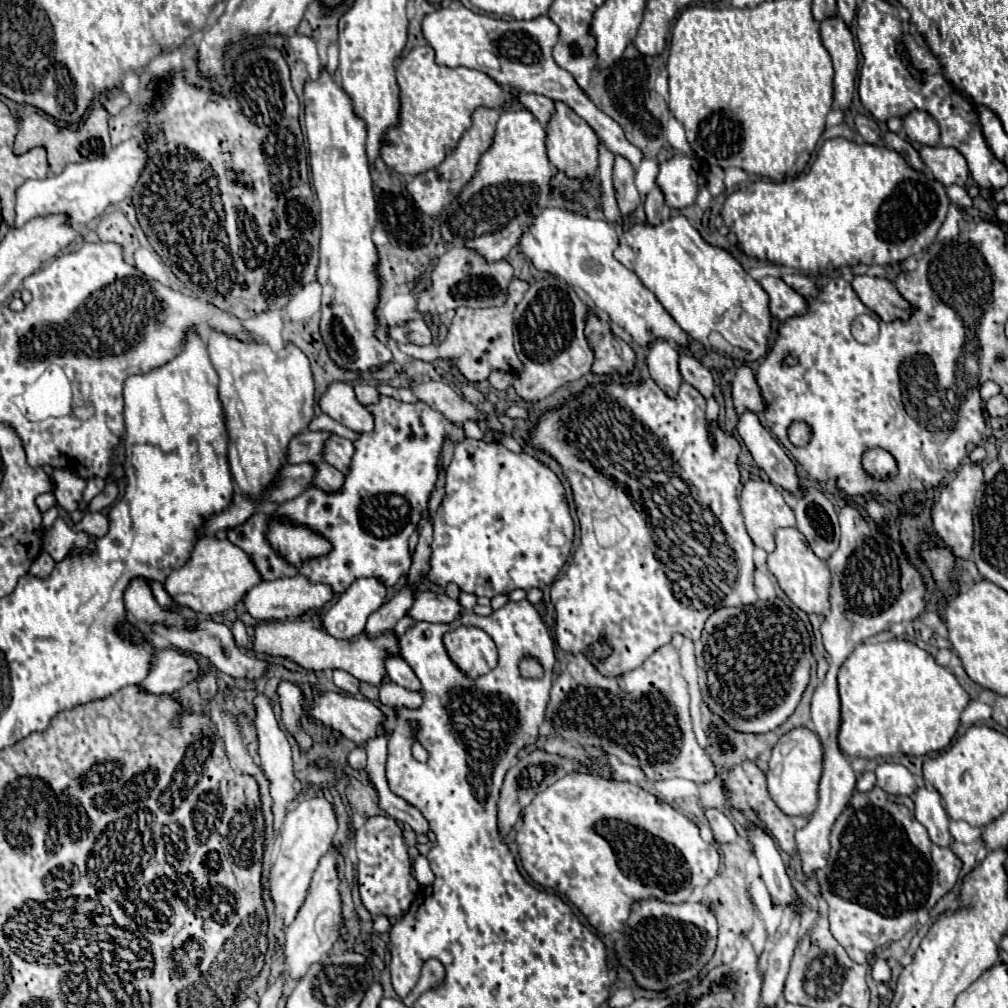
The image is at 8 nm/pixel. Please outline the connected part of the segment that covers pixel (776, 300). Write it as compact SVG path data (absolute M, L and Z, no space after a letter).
M765 277L759 283L769 295L769 311L771 311L773 317L783 321L783 319L789 319L789 317L805 313L805 309L807 309L805 297L801 297L789 285L785 285L783 279Z

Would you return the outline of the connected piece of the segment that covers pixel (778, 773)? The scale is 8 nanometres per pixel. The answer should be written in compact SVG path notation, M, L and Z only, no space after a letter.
M801 725L781 735L773 747L767 771L771 799L787 815L811 815L819 803L819 777L823 775L823 745L809 727Z

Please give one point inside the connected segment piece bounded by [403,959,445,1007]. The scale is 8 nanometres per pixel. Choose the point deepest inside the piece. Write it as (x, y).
(432, 973)

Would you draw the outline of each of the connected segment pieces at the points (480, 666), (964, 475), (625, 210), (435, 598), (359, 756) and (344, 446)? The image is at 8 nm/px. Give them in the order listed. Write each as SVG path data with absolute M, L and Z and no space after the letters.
M461 625L443 635L453 663L471 679L489 673L497 665L497 649L493 639L479 627Z
M979 463L961 465L957 475L945 485L937 503L933 505L933 529L935 529L935 533L941 537L945 547L955 551L955 555L963 557L963 559L967 559L971 555L971 549L973 549L973 509L975 507L975 493L981 487L981 483L983 483L983 469Z
M615 157L615 167L613 167L613 185L615 185L615 197L619 203L619 209L623 217L629 217L635 207L641 203L639 191L635 187L635 169L625 157Z
M415 591L413 605L407 615L415 621L427 623L451 623L459 617L461 605L455 599L449 599L445 593L433 591Z
M355 747L353 751L349 751L349 755L347 755L347 763L349 763L351 769L363 769L363 761L365 761L363 747Z
M331 435L331 437L325 441L323 459L325 459L329 465L337 467L339 471L347 473L353 453L355 453L355 449L353 449L353 443L351 443L349 439L339 437L339 435Z

